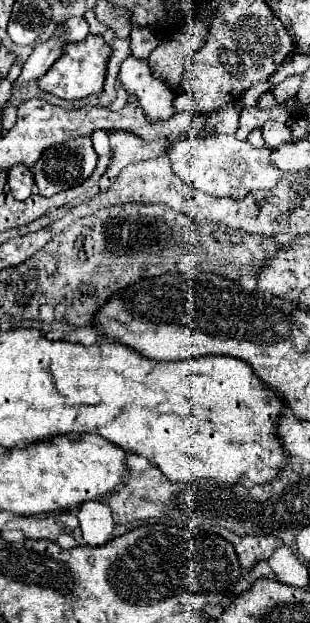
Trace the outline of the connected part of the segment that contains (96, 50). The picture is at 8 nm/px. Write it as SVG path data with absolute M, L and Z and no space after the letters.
M88 34L84 42L68 42L60 58L52 64L52 68L38 80L38 86L44 92L50 92L64 100L80 100L90 94L100 94L104 88L104 74L106 74L106 58L110 54L110 46L104 42L102 36Z

